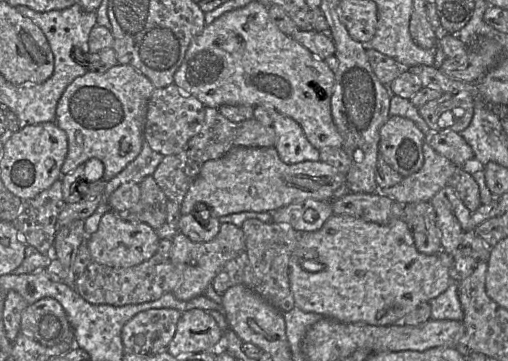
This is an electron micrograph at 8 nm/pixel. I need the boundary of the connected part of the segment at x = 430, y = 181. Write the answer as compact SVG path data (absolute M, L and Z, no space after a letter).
M427 142L423 144L424 161L415 173L404 177L398 184L379 189L378 193L400 204L430 201L445 185L457 166L437 153Z

